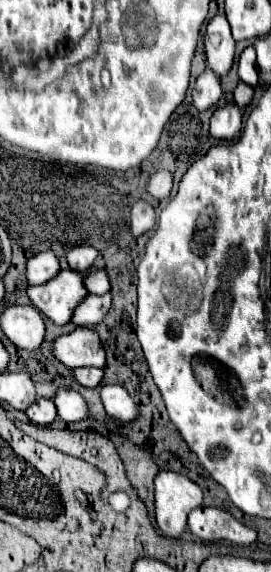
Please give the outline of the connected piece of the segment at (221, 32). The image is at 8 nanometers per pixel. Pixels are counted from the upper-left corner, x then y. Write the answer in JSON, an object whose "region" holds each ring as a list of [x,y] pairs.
{"region":[[[214,16],[208,22],[204,46],[206,46],[208,68],[212,68],[218,76],[224,76],[232,68],[234,46],[236,46],[226,16]]]}

